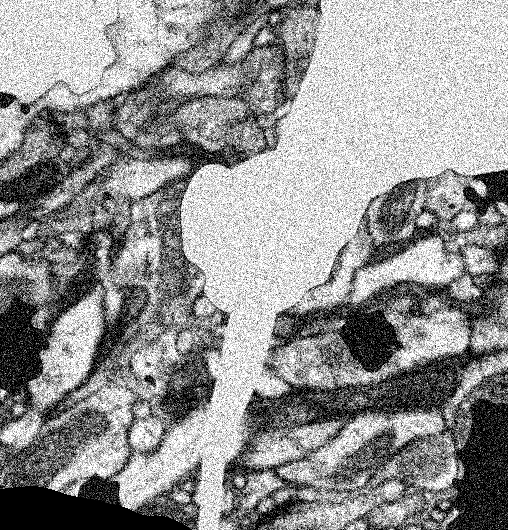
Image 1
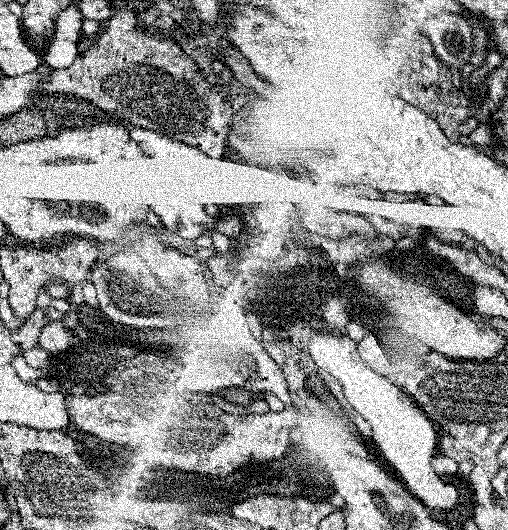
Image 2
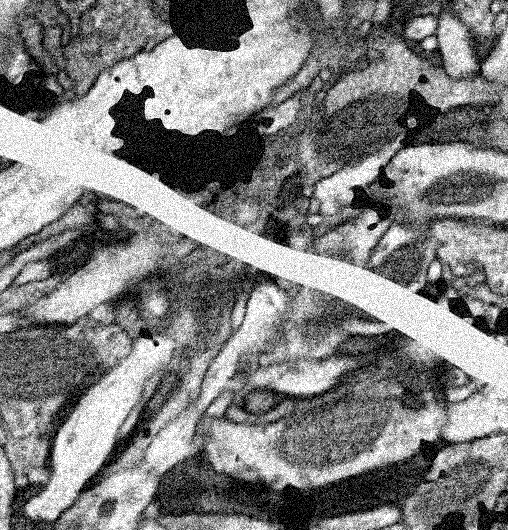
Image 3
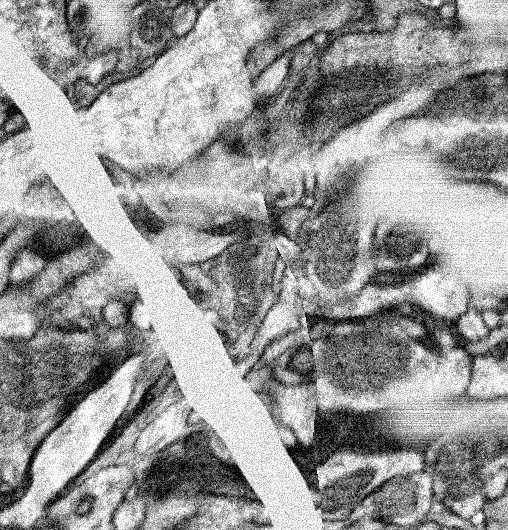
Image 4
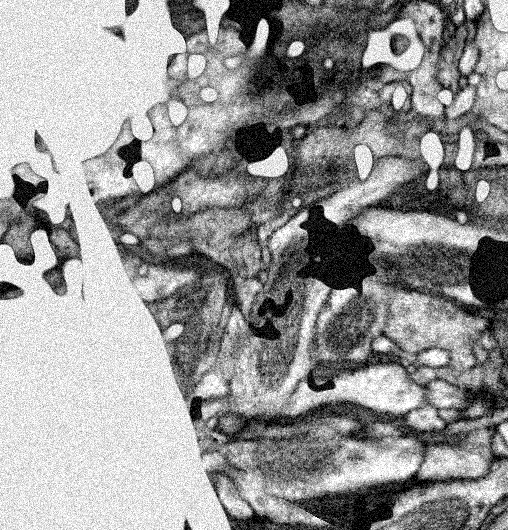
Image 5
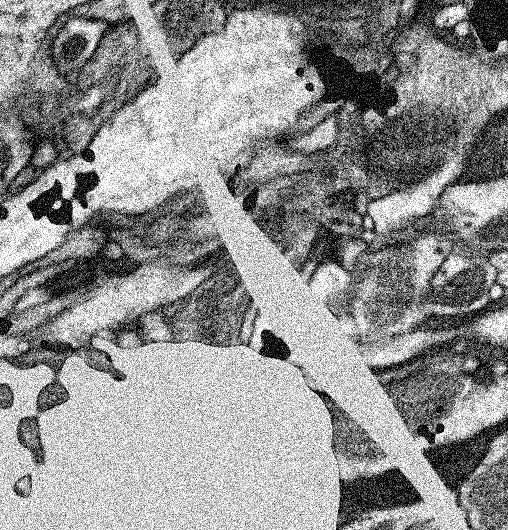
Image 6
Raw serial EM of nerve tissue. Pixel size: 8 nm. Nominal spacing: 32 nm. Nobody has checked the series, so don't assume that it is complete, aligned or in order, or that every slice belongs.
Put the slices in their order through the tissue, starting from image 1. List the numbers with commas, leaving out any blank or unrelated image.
1, 5, 4, 6, 3, 2

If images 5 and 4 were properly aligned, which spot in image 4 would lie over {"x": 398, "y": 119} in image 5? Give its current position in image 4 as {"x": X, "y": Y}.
{"x": 442, "y": 23}

